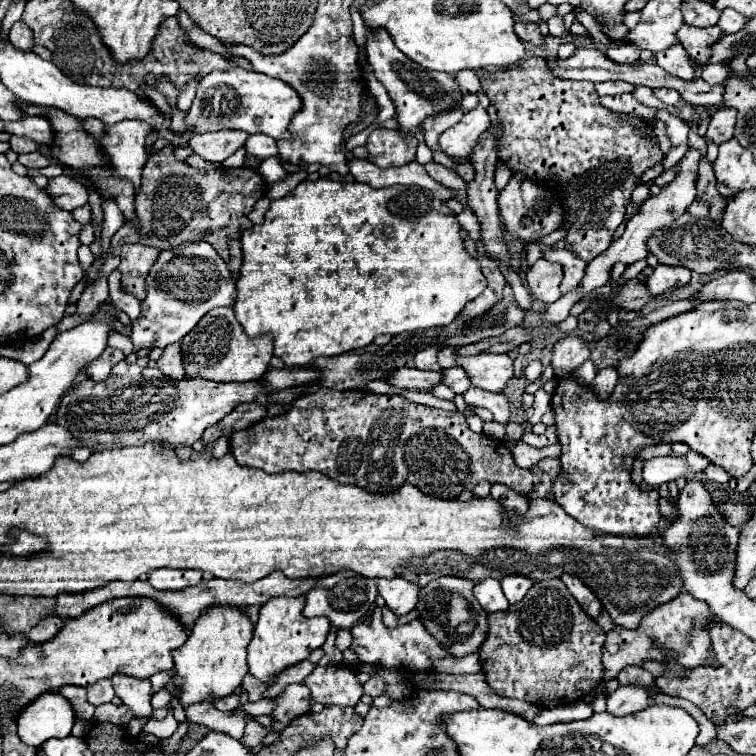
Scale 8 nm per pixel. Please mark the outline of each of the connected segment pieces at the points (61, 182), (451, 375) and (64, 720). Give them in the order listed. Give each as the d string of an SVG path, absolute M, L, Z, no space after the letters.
M60 175L50 179L46 191L54 199L54 203L64 211L74 211L76 207L82 207L88 203L88 189L86 185L70 175Z
M462 367L446 369L442 383L448 383L448 387L450 387L454 393L464 393L464 391L468 391L468 389L472 387L470 377L468 377L468 373L466 373Z
M60 693L40 695L18 717L18 735L26 745L40 747L50 737L68 737L74 727L74 707Z

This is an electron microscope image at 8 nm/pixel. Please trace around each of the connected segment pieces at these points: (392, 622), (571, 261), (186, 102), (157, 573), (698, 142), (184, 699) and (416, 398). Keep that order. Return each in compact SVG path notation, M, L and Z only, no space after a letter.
M386 605L382 607L382 623L386 625L386 627L396 627L396 625L404 625L404 623L408 623L408 621L412 621L412 619L418 619L420 615L418 615L418 611L414 609L414 611L410 611L410 613L406 613L406 615L396 615L394 611L390 611Z
M546 247L542 253L544 253L544 257L548 261L558 261L564 267L564 279L560 283L562 295L572 293L572 291L578 291L580 289L580 281L586 275L586 265L588 263L582 261L582 259L578 259L576 255L570 255L570 251L566 251L566 249L554 251L554 249Z
M192 77L192 79L186 83L186 87L182 89L182 93L180 93L180 97L178 97L178 103L176 103L180 111L186 111L186 109L190 107L190 103L192 103L192 99L194 99L194 95L196 95L196 87L198 87L200 79L202 79L202 77Z
M154 569L148 573L148 581L154 589L160 591L180 591L202 581L202 571L194 569Z
M688 123L690 125L690 135L688 135L688 145L690 147L700 147L702 153L706 153L706 141L698 135L698 127L696 123Z
M210 607L210 611L198 619L186 643L172 653L176 683L174 697L180 701L182 709L200 701L216 701L228 697L236 687L240 687L242 677L248 673L246 647L252 635L250 619L236 607Z
M400 391L400 395L404 395L408 401L412 403L424 403L430 407L438 407L438 409L446 409L446 411L454 411L456 405L452 401L444 401L444 399L436 399L432 393L426 391Z

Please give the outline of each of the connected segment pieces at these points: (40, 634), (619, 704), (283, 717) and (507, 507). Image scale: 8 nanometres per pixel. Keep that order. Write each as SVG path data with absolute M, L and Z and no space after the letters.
M56 615L44 617L44 619L40 619L40 623L36 627L32 627L32 631L28 633L28 639L32 643L42 643L46 639L52 639L58 633L58 629L62 627L62 623L64 623L62 617L56 617Z
M624 685L608 695L608 709L606 711L622 717L622 715L642 711L646 705L648 705L646 689L636 687L636 685Z
M304 683L288 685L276 697L276 709L272 711L276 725L272 729L282 731L292 719L296 719L298 715L304 715L308 711L310 711L310 691L306 691L306 685Z
M500 483L492 485L490 497L492 497L494 501L502 503L504 511L516 511L518 515L522 515L522 513L528 509L528 499L526 499L526 497L522 497L522 495L516 493L514 489L510 489L510 487L506 487L506 485L500 485Z

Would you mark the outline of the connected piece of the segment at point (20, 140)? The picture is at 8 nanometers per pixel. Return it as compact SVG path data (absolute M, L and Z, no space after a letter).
M12 135L10 147L16 153L32 153L32 151L38 149L38 145L32 139L26 139L26 137L20 137L20 135Z

